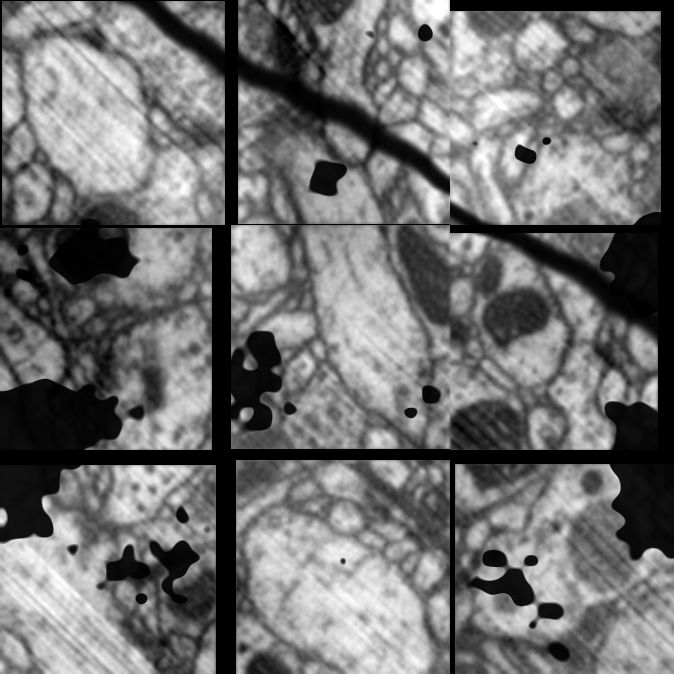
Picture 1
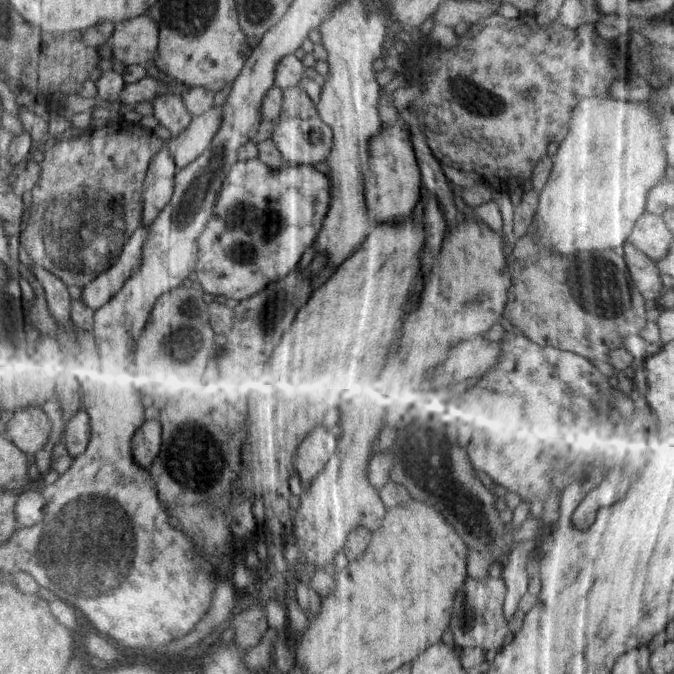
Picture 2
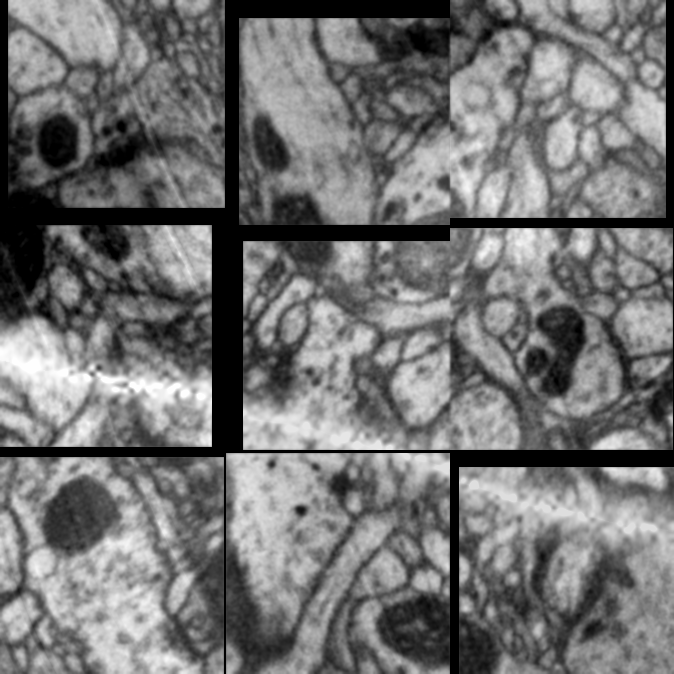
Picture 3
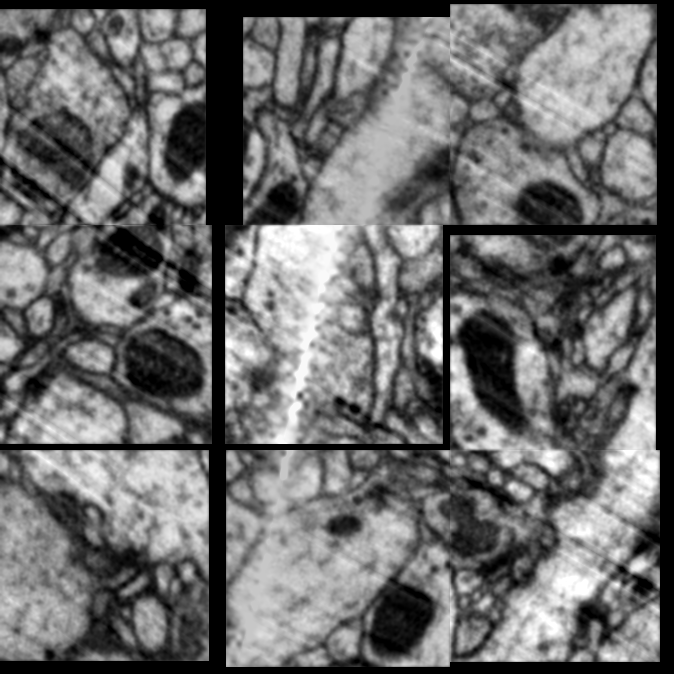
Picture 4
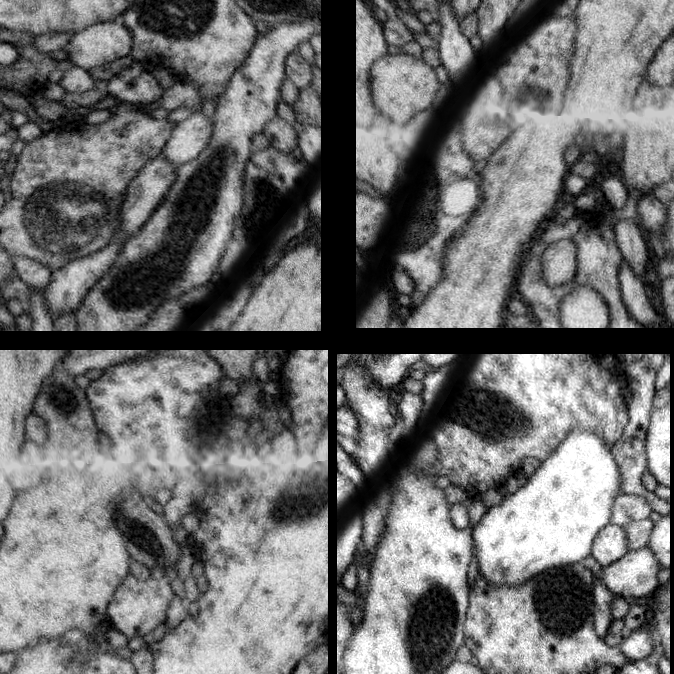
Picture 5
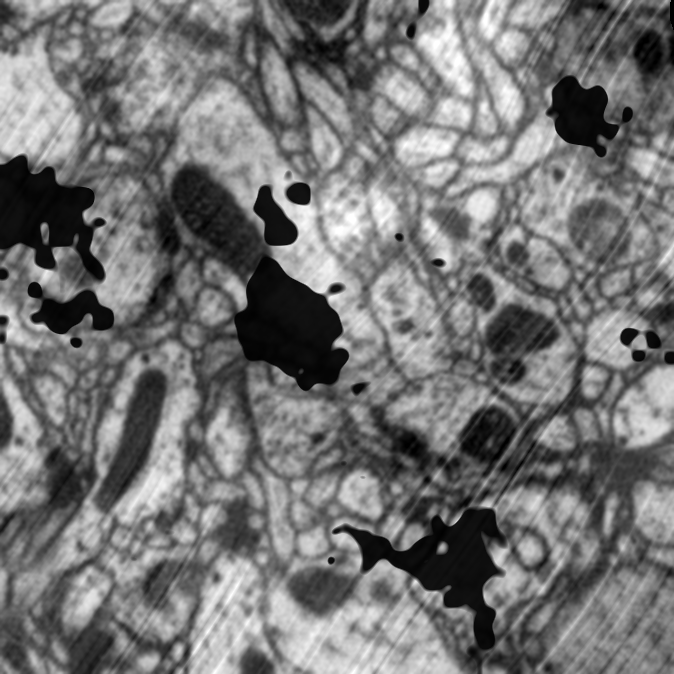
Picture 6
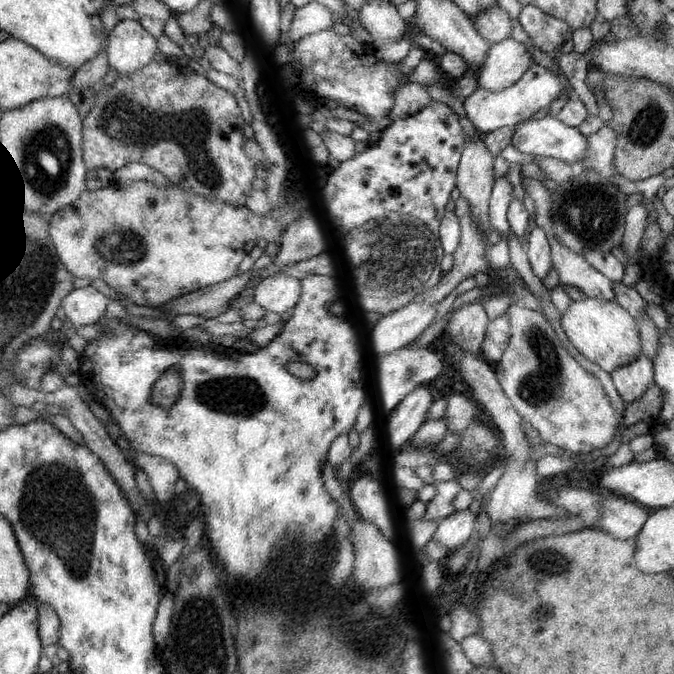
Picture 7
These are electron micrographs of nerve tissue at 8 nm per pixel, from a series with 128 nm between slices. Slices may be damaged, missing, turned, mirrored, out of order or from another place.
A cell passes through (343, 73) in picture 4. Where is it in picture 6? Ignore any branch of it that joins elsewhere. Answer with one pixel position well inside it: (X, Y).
(284, 99)

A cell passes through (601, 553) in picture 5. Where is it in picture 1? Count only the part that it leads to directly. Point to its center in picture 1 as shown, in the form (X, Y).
(33, 187)

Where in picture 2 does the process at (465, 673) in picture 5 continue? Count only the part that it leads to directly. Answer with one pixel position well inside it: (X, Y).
(474, 356)

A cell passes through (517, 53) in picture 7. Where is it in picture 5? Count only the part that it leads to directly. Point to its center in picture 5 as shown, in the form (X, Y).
(103, 44)

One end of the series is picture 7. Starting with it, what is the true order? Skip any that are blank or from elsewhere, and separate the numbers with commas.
7, 3, 6, 4, 1, 2, 5

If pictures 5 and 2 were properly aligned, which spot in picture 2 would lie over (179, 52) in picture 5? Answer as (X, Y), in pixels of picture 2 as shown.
(190, 59)

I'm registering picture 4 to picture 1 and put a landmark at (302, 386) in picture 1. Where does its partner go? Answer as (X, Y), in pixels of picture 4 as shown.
(363, 349)

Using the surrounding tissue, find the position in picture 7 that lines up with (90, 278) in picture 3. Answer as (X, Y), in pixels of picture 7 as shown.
(108, 294)

